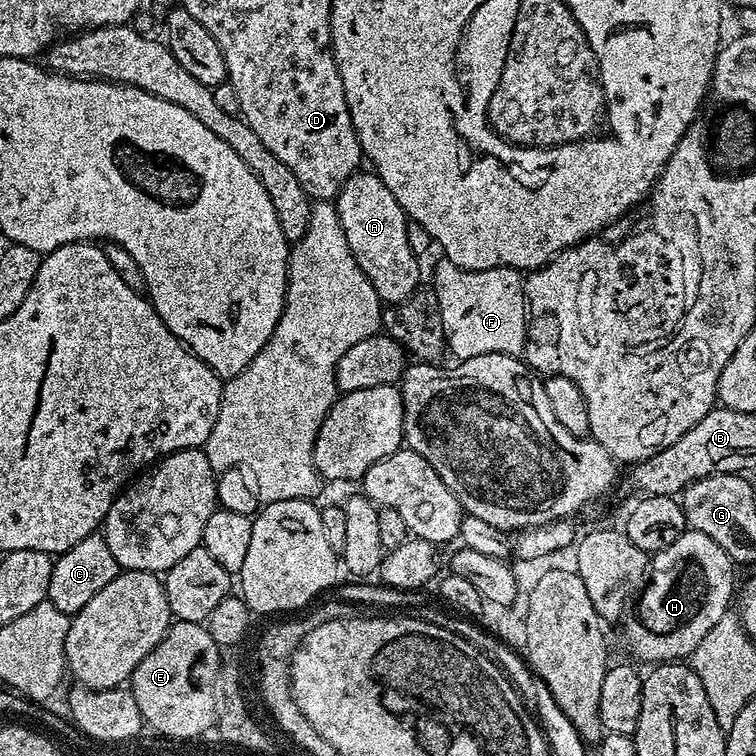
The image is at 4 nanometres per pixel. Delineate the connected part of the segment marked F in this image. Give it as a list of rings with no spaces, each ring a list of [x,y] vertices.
[[[437,259],[431,287],[442,314],[444,342],[457,361],[478,354],[520,356],[528,337],[528,314],[524,299],[524,276],[515,268],[462,270],[454,262]]]

